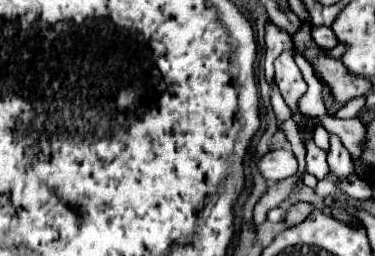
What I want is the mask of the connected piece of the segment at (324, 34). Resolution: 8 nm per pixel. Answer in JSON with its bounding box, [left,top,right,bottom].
[310,23,338,49]

